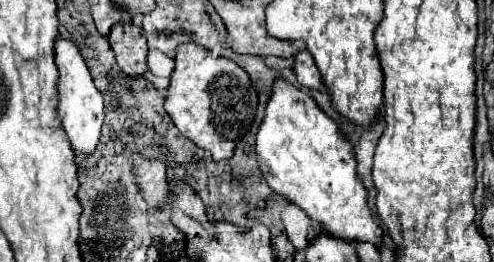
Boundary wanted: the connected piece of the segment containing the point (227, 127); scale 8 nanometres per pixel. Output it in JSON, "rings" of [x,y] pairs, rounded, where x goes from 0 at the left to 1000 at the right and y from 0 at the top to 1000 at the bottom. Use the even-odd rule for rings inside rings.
{"rings":[[[366,168],[354,214],[354,275],[342,321],[334,420],[358,496],[395,542],[403,565],[423,573],[431,611],[472,595],[476,550],[500,511],[516,427],[520,351],[504,282],[464,221],[431,221],[427,198],[403,168]]]}

